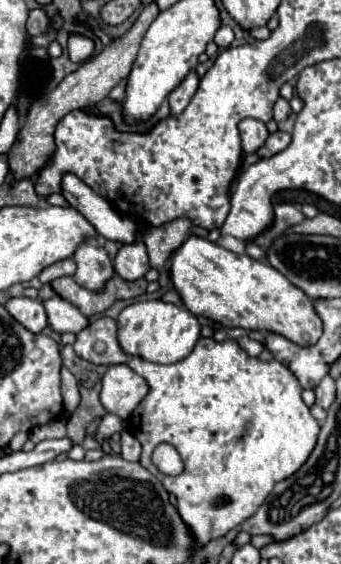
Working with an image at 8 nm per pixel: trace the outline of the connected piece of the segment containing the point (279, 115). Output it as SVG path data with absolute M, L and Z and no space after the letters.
M279 97L279 101L275 103L275 109L273 109L273 119L275 119L275 121L285 121L291 113L293 113L293 111L291 111L289 101L283 99L283 97Z

